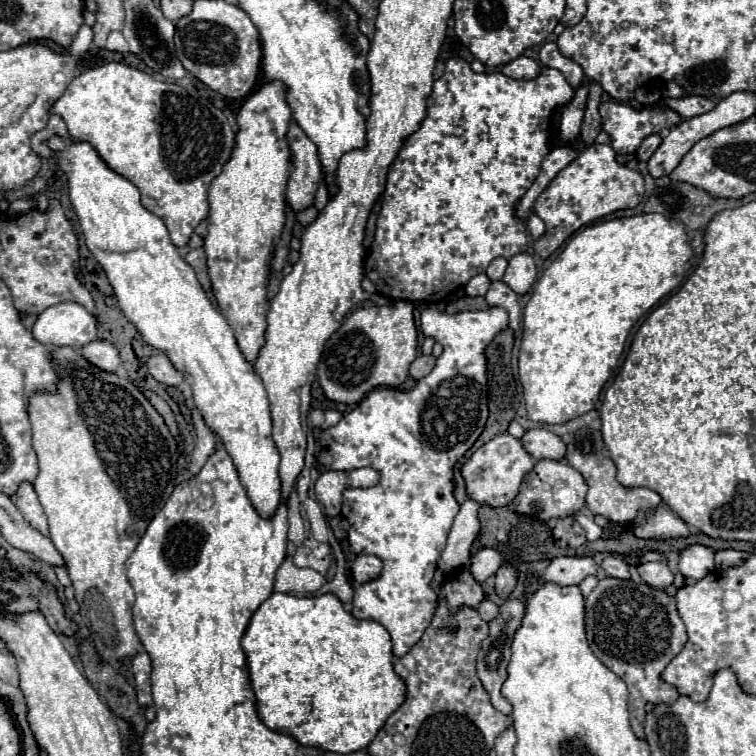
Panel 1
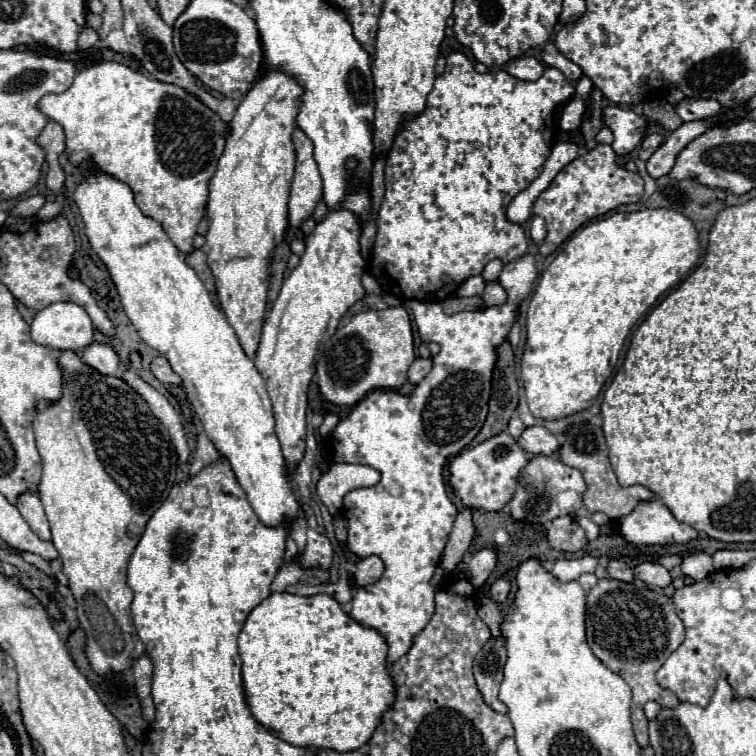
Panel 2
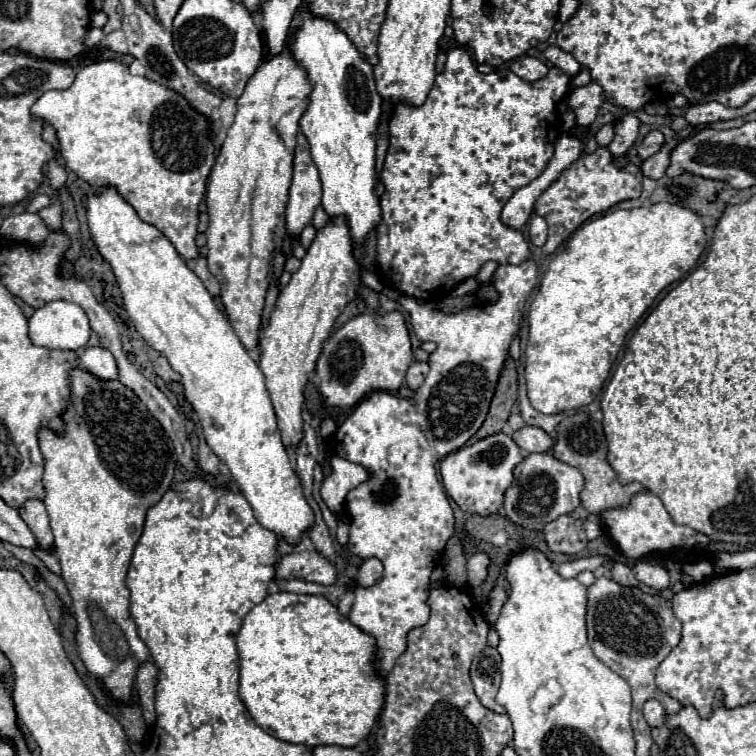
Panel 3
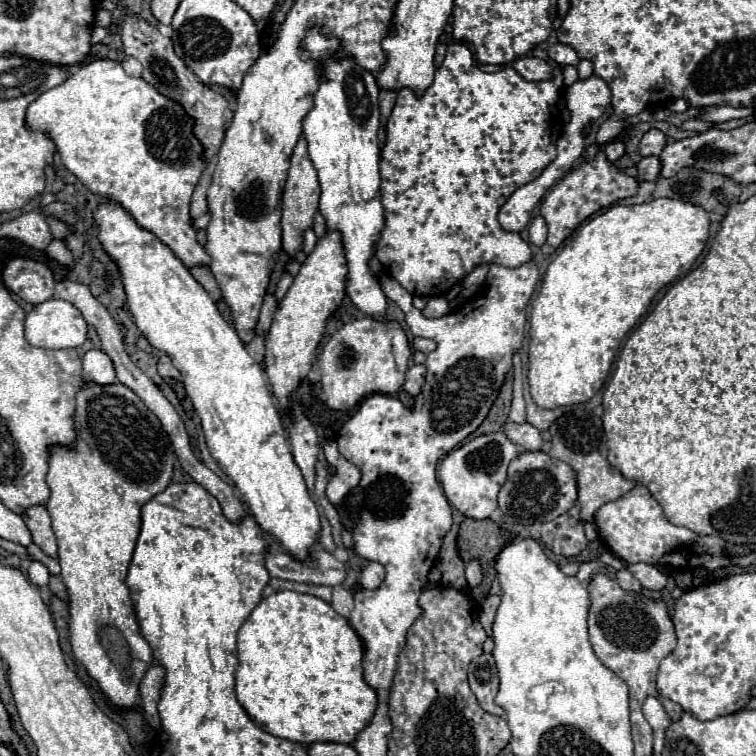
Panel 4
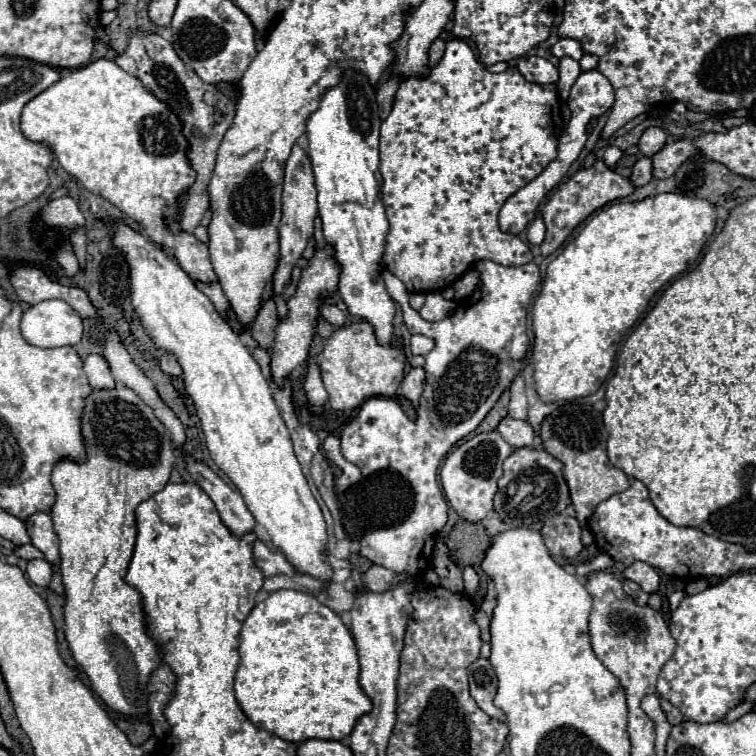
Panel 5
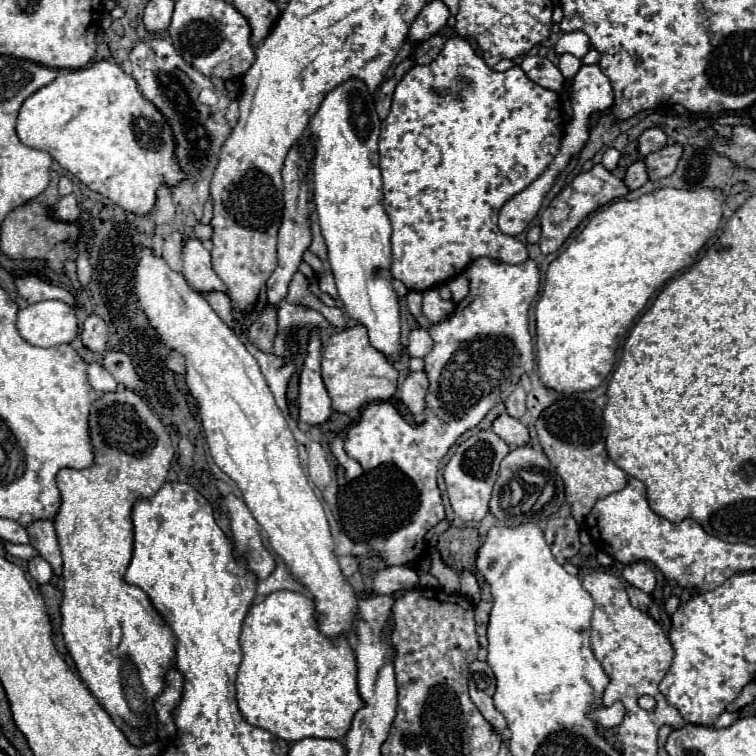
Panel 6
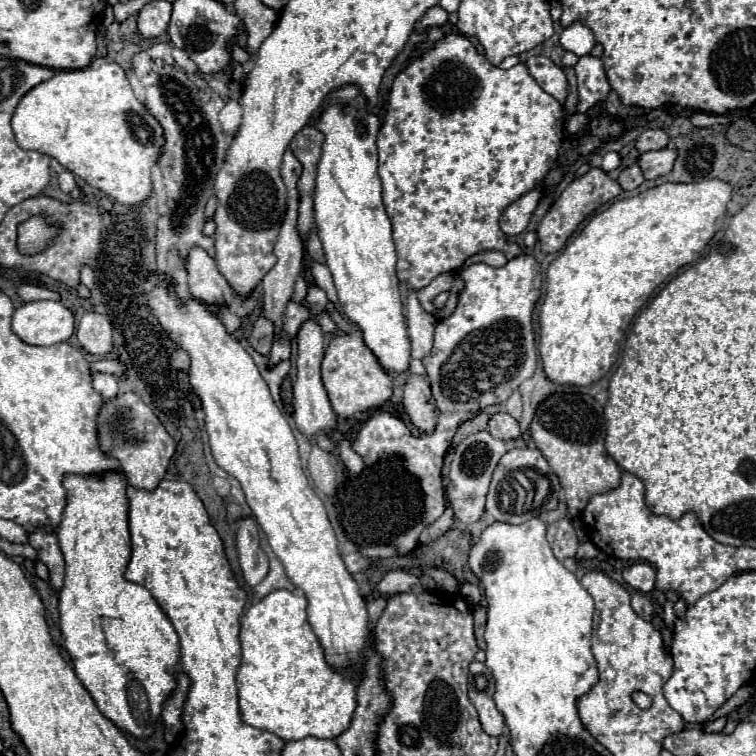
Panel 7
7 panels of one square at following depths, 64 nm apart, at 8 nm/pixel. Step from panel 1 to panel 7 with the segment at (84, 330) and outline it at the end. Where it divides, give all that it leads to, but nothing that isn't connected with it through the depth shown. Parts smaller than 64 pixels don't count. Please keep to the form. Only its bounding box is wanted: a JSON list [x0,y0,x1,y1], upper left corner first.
[12,302,74,346]

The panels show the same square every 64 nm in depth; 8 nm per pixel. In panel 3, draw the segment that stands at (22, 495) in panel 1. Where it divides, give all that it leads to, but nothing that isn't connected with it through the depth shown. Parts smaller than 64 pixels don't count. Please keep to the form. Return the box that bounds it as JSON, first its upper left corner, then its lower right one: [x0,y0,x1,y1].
[20,500,54,550]

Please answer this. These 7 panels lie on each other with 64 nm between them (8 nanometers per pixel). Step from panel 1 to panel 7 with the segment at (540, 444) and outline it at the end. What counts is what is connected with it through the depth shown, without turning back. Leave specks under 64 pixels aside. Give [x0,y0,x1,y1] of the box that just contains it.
[488,410,522,442]

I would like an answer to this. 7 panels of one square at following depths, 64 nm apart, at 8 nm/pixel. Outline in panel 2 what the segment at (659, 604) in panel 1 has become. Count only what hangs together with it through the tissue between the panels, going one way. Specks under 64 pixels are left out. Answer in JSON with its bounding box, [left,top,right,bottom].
[586,578,686,748]

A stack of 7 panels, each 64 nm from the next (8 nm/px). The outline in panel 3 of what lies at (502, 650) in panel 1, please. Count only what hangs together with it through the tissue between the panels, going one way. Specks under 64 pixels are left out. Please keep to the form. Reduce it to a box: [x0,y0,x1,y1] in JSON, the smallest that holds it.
[470,646,506,714]

